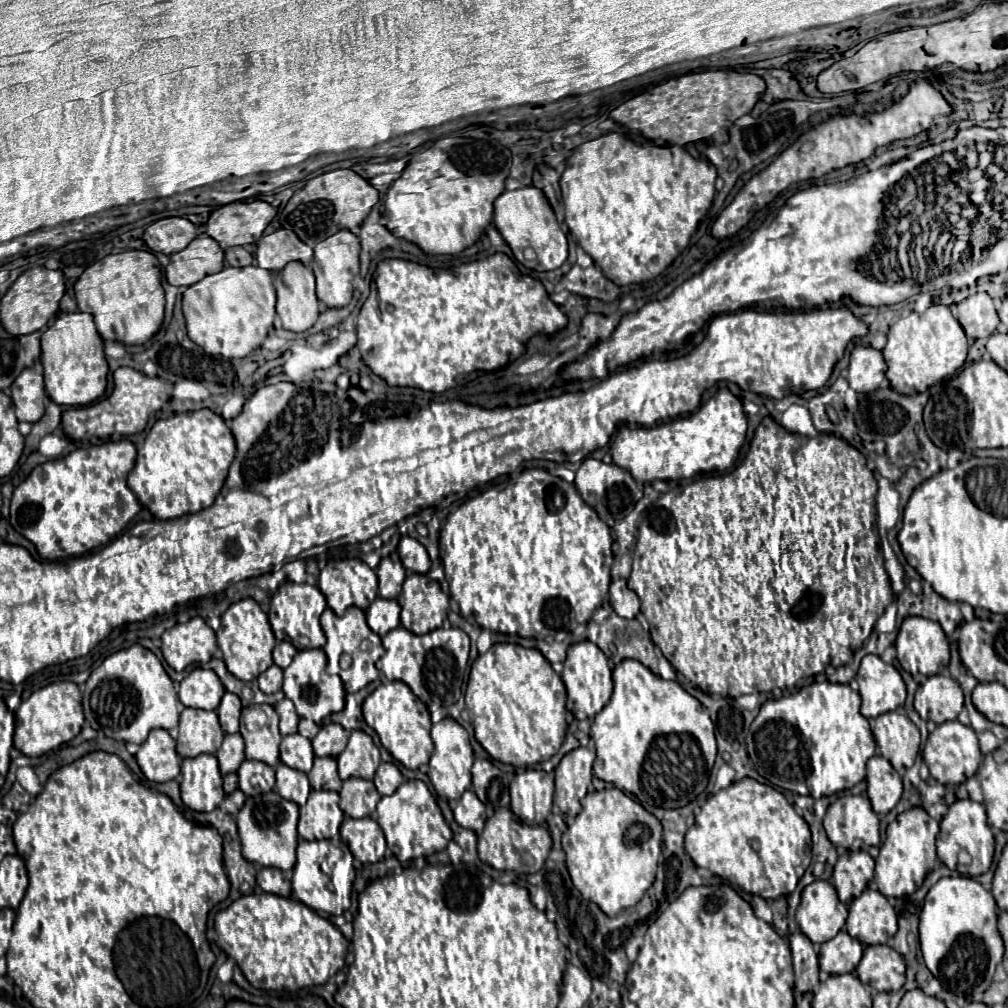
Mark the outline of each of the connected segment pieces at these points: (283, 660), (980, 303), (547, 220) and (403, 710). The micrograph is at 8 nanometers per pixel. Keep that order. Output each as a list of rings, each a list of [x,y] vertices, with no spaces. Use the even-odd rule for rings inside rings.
[[[279,642],[273,650],[273,662],[285,670],[291,664],[295,654],[297,654],[297,648],[291,642]]]
[[[985,292],[973,294],[957,304],[957,320],[971,342],[977,338],[989,338],[999,324],[993,300]]]
[[[525,186],[513,192],[503,192],[495,200],[495,226],[501,232],[503,240],[513,250],[513,256],[531,270],[537,272],[549,272],[559,268],[567,260],[567,236],[559,228],[559,222],[545,198],[545,194],[535,186]],[[533,248],[537,254],[537,260],[525,260],[523,250]]]
[[[385,682],[375,692],[371,692],[363,702],[363,716],[369,728],[373,728],[383,744],[383,748],[405,768],[417,770],[427,764],[433,752],[431,740],[431,716],[425,704],[413,696],[405,682]]]

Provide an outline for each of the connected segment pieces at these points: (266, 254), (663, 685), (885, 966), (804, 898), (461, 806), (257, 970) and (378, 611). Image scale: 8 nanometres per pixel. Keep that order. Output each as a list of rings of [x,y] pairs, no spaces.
[[[275,230],[257,242],[257,264],[273,274],[281,272],[289,262],[297,260],[309,266],[313,262],[313,248],[303,244],[293,230]]]
[[[623,660],[613,670],[613,696],[591,724],[591,738],[597,746],[593,772],[599,780],[611,782],[617,788],[633,794],[641,804],[667,810],[683,808],[693,802],[709,782],[709,774],[717,756],[715,726],[707,708],[685,692],[677,682],[663,680],[637,660]]]
[[[867,946],[857,978],[879,992],[897,992],[905,984],[905,962],[891,946]]]
[[[815,880],[801,894],[797,908],[797,924],[813,944],[823,944],[843,930],[847,906],[837,898],[829,882]]]
[[[467,790],[457,800],[457,806],[455,806],[453,814],[455,814],[455,820],[457,820],[459,826],[463,826],[467,830],[473,830],[477,836],[481,834],[481,828],[483,828],[483,824],[487,820],[485,806],[481,804],[481,800],[471,790]]]
[[[275,894],[241,896],[215,916],[217,946],[237,962],[243,976],[259,990],[297,992],[325,984],[345,966],[349,942],[329,920],[299,900]]]
[[[377,598],[369,608],[367,608],[367,624],[369,628],[379,634],[385,636],[387,632],[391,632],[393,628],[399,628],[399,604],[397,600],[383,600]]]

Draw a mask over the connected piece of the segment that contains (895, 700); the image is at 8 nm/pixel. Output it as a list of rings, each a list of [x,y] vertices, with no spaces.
[[[867,654],[861,660],[857,682],[863,698],[861,714],[865,718],[877,718],[885,712],[893,712],[905,702],[907,688],[901,674],[893,664],[885,664],[879,656]]]

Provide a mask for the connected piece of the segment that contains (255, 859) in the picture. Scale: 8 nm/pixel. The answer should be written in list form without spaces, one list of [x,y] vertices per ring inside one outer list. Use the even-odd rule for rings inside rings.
[[[277,792],[261,794],[257,798],[247,798],[245,806],[237,814],[239,838],[245,860],[259,866],[281,868],[283,872],[291,870],[295,866],[297,820],[299,820],[299,806],[281,798]]]

